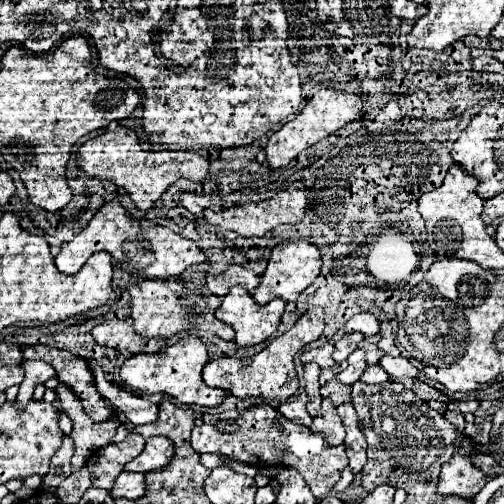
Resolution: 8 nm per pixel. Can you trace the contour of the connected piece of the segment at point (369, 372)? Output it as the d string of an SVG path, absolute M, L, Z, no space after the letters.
M374 365L374 367L366 367L360 379L364 383L382 383L382 381L388 381L388 373L380 365Z

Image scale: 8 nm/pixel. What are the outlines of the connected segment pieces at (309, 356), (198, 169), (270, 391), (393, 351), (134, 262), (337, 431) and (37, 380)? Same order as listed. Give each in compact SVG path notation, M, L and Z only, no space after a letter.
M326 343L324 347L320 347L320 349L312 349L312 351L306 351L306 353L302 353L300 355L300 361L306 365L306 363L318 363L322 369L324 367L332 367L336 361L332 359L332 351L334 351L334 345L330 345L330 343Z
M126 127L116 131L106 131L94 139L88 139L76 155L76 165L88 175L102 181L114 183L118 189L124 189L134 201L136 209L150 209L154 201L180 177L200 183L208 175L210 161L194 151L144 151L136 133Z
M314 307L314 309L306 311L290 331L276 337L264 351L260 351L250 361L242 361L236 357L220 357L220 359L210 361L202 373L204 383L210 387L220 387L238 399L260 399L266 403L268 401L284 403L292 395L296 395L298 387L300 387L298 375L294 369L296 353L302 347L306 347L308 343L316 341L322 335L322 331L324 331L324 315L322 315L320 307Z
M382 323L382 329L380 329L380 343L378 347L386 353L386 355L400 355L398 347L396 347L396 339L394 339L394 331L392 331L392 325L390 323Z
M120 197L106 203L94 215L94 219L88 223L88 227L84 227L70 243L62 245L62 251L54 261L56 261L56 267L62 273L74 275L82 269L86 259L92 253L98 253L98 251L110 253L118 267L122 267L124 271L128 271L136 277L142 277L142 279L178 277L186 267L190 267L194 263L208 261L206 255L202 253L202 249L194 241L180 237L178 233L170 231L168 227L156 225L154 221L146 221L146 219L136 221L136 219L132 219L128 215L128 211L120 205Z
M322 401L322 417L316 417L312 427L314 433L322 433L328 445L342 445L344 443L344 425L336 413L336 407L330 401Z
M24 361L22 363L24 371L26 371L26 377L24 381L20 383L20 391L18 391L18 397L16 397L16 407L22 409L24 405L28 405L28 401L32 399L32 393L36 389L36 385L56 377L56 371L52 365L44 363L44 361Z

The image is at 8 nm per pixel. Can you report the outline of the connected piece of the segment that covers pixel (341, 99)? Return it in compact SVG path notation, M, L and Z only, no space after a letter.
M320 89L312 99L310 103L302 109L300 115L296 115L296 119L288 121L280 131L276 131L264 151L266 151L266 159L268 159L268 165L270 169L280 169L280 167L286 167L294 157L300 155L300 151L304 151L306 147L312 147L316 145L318 141L326 139L328 135L332 135L334 131L338 131L340 127L344 127L346 123L354 121L358 117L362 109L362 99L358 95L352 95L352 93L344 93L344 91L334 91L334 89Z

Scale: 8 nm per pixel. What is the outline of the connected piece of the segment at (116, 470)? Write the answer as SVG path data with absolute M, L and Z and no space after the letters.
M130 433L124 443L114 443L98 449L86 463L92 473L92 487L100 487L110 491L116 477L124 471L124 465L132 461L144 449L144 437L138 433Z

